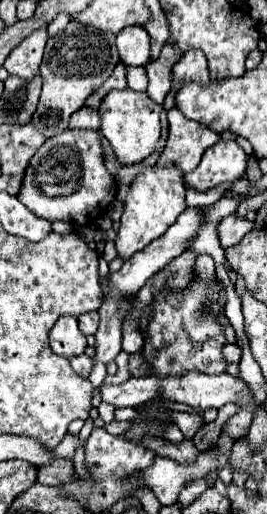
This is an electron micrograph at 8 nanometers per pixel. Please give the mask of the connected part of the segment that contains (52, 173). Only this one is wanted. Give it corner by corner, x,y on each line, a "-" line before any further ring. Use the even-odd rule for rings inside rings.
68,129
46,139
28,163
18,199
38,217
48,221
62,219
84,227
102,215
116,199
116,183
104,165
100,131
-
66,179
74,181
66,183

